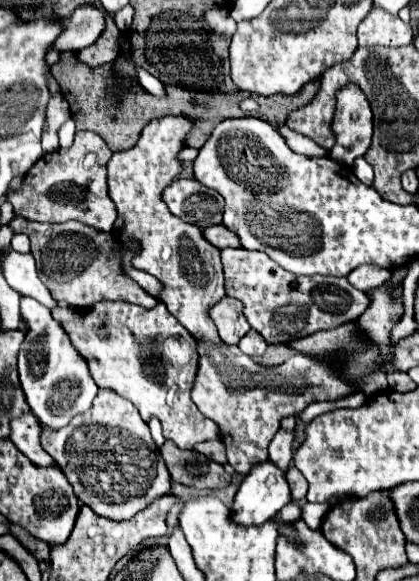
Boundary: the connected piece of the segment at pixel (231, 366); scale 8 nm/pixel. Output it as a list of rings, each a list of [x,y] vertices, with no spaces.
[[[165,115],[151,119],[141,131],[135,147],[115,153],[109,159],[109,197],[117,207],[113,235],[117,239],[137,239],[141,253],[135,255],[135,267],[163,281],[163,303],[179,319],[179,323],[199,341],[199,373],[193,385],[193,401],[199,411],[215,421],[221,429],[221,439],[227,445],[229,465],[247,475],[253,465],[267,461],[267,447],[279,431],[283,417],[299,415],[313,401],[335,401],[359,391],[347,379],[341,379],[341,357],[297,353],[281,365],[263,367],[253,363],[237,347],[221,341],[215,325],[207,317],[207,309],[225,295],[221,251],[211,245],[197,225],[189,225],[175,217],[165,205],[161,193],[167,185],[179,179],[183,161],[179,153],[187,147],[187,133],[193,121],[183,115]]]

